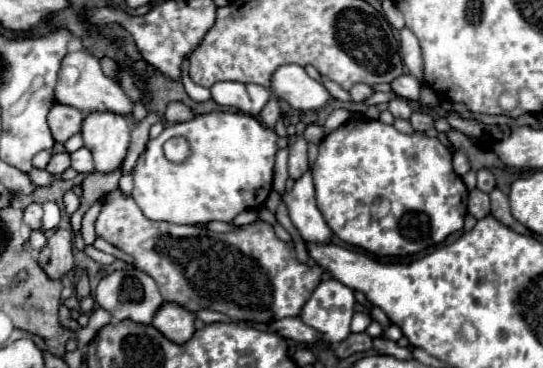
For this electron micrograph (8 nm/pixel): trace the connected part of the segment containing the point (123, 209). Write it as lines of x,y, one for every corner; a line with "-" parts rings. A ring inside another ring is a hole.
120,188
112,190
106,196
106,202
96,220
96,236
130,254
136,260
136,268
156,280
160,294
166,302
184,304
188,306
188,310
194,312
202,308
216,310
230,316
234,322
246,324
270,324
274,320
300,316
302,306
308,302
310,294
314,292
314,286
318,286
320,276
324,272
320,266
308,268
306,264
300,264
296,260
294,246
284,244
280,238
276,238
274,228
262,220
228,234
216,234
196,226
172,222
154,222
148,220
136,206
134,198
122,194

